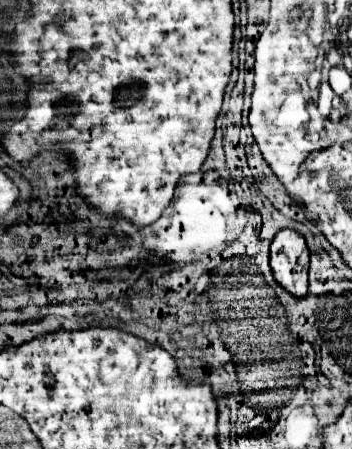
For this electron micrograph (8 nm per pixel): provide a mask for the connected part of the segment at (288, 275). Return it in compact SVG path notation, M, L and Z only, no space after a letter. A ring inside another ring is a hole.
M281 228L271 240L271 268L275 280L293 296L307 294L307 268L309 248L305 238L291 230Z

